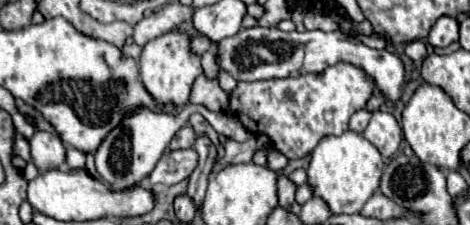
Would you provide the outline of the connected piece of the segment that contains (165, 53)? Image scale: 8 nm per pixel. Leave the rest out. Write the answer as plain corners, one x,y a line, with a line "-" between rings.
170,30
154,40
150,40
140,54
140,78
146,86
146,90
158,100
158,102
176,102
176,106
184,106
190,96
192,82
202,74
200,56
190,50
190,36
182,30

